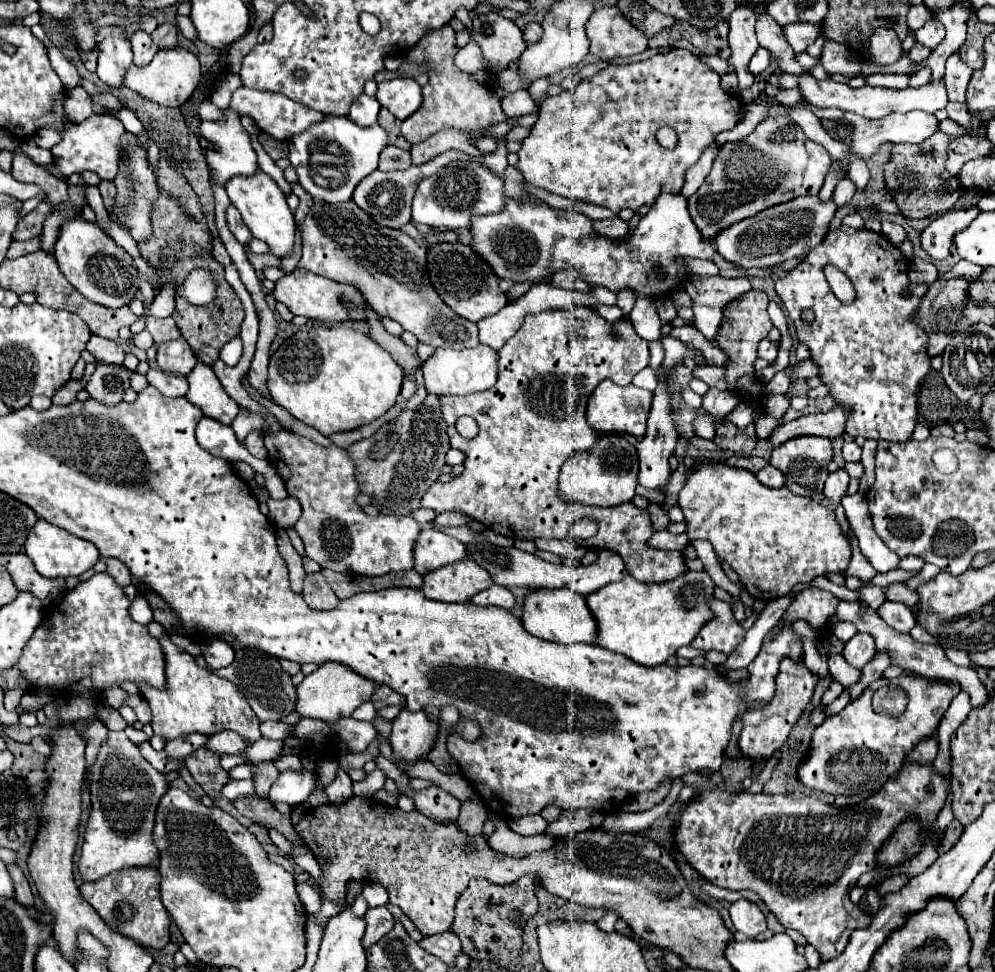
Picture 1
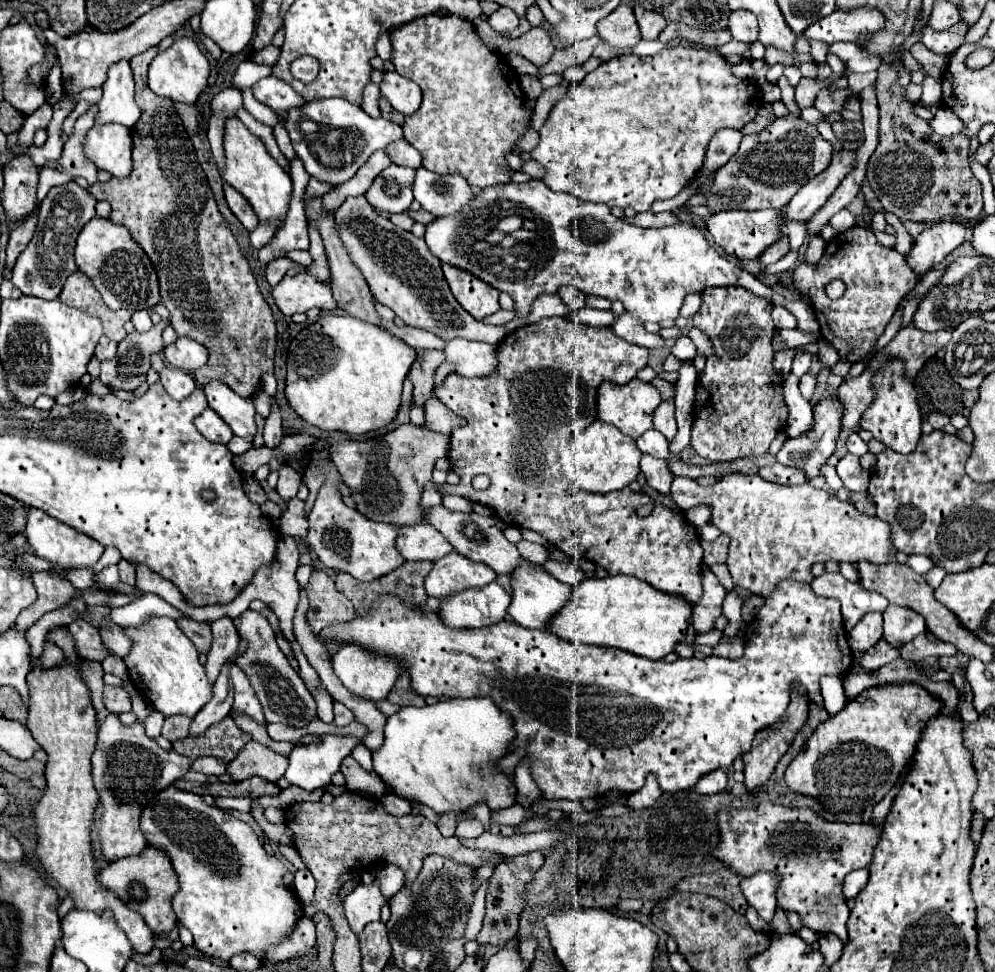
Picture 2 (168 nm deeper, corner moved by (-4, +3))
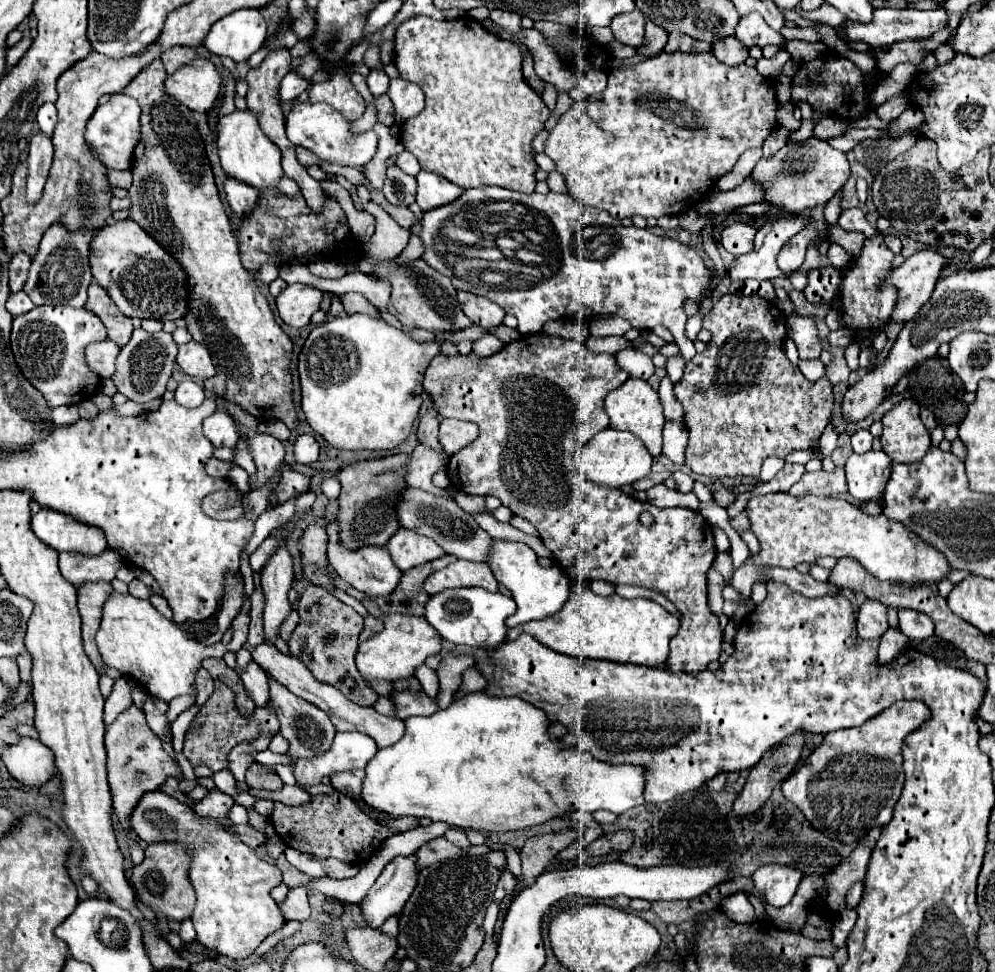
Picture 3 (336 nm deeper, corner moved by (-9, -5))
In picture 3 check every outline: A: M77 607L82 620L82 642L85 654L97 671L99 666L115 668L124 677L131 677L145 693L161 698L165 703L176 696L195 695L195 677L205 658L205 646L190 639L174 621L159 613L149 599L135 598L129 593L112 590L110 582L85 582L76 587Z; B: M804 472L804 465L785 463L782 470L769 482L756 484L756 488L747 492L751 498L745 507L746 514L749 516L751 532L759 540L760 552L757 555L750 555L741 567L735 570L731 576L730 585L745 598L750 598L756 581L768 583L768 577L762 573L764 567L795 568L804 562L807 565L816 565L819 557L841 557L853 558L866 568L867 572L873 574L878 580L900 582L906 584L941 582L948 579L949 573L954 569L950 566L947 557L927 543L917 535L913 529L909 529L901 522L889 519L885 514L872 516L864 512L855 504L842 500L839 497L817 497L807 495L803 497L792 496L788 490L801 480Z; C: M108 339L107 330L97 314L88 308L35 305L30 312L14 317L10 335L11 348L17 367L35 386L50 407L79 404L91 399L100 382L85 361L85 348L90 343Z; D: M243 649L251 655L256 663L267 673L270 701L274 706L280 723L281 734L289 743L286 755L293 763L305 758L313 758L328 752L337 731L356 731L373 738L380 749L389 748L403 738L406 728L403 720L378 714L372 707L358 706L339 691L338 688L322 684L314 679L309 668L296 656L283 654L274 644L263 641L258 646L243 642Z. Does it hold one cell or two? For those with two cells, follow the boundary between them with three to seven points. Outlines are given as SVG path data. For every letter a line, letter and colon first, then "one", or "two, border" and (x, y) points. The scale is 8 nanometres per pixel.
A: two, border (112, 590), (102, 603), (100, 623), (94, 635), (96, 648), (104, 665)
B: two, border (787, 493), (785, 491), (767, 492), (751, 498)
C: one
D: two, border (268, 677), (270, 676), (295, 695), (316, 705), (338, 730)

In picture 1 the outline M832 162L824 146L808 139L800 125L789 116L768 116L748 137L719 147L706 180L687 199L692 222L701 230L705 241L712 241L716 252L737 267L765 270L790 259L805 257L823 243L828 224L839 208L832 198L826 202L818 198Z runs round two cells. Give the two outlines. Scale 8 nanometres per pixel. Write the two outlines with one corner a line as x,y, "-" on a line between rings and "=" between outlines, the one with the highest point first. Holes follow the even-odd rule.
768,116
758,123
754,132
748,137
719,147
706,180
694,195
687,199
692,222
701,230
705,241
712,241
720,231
727,230
737,222
743,222
743,219
752,218
764,209
787,203
797,197
818,196
832,162
833,159
830,158
824,146
808,139
800,125
792,121
789,116
=
807,195
780,203
760,211
752,218
743,219
722,230
712,239
715,250
722,258
737,267
746,269
775,267
797,257
805,257
814,247
823,243
828,232
828,224
839,207
831,198
823,202
816,195

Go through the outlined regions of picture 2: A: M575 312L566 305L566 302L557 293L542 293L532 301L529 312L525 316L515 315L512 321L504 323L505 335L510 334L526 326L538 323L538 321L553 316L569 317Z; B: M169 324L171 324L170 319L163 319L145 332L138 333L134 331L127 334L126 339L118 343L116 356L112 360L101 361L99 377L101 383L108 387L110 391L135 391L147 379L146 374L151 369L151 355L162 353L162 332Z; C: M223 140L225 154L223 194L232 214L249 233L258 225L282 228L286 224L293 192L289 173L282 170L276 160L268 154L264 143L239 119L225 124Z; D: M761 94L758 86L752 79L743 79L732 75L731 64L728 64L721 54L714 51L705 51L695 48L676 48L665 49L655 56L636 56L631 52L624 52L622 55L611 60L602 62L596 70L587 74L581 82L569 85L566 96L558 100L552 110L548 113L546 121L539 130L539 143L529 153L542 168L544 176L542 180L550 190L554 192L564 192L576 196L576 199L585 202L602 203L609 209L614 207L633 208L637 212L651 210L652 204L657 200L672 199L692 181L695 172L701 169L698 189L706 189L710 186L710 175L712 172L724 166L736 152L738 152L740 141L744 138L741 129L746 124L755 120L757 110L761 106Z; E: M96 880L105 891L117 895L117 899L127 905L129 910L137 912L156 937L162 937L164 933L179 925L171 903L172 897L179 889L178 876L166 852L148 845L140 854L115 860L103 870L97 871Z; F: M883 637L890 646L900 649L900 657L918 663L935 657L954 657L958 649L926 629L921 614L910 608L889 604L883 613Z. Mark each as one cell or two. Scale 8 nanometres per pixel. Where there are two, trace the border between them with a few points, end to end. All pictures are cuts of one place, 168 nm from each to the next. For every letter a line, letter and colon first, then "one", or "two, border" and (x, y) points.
A: one
B: one
C: two, border (225, 183), (242, 196), (259, 224)
D: two, border (740, 131), (730, 127), (720, 128), (707, 143), (701, 169)
E: one
F: two, border (927, 629), (910, 639), (900, 649)

